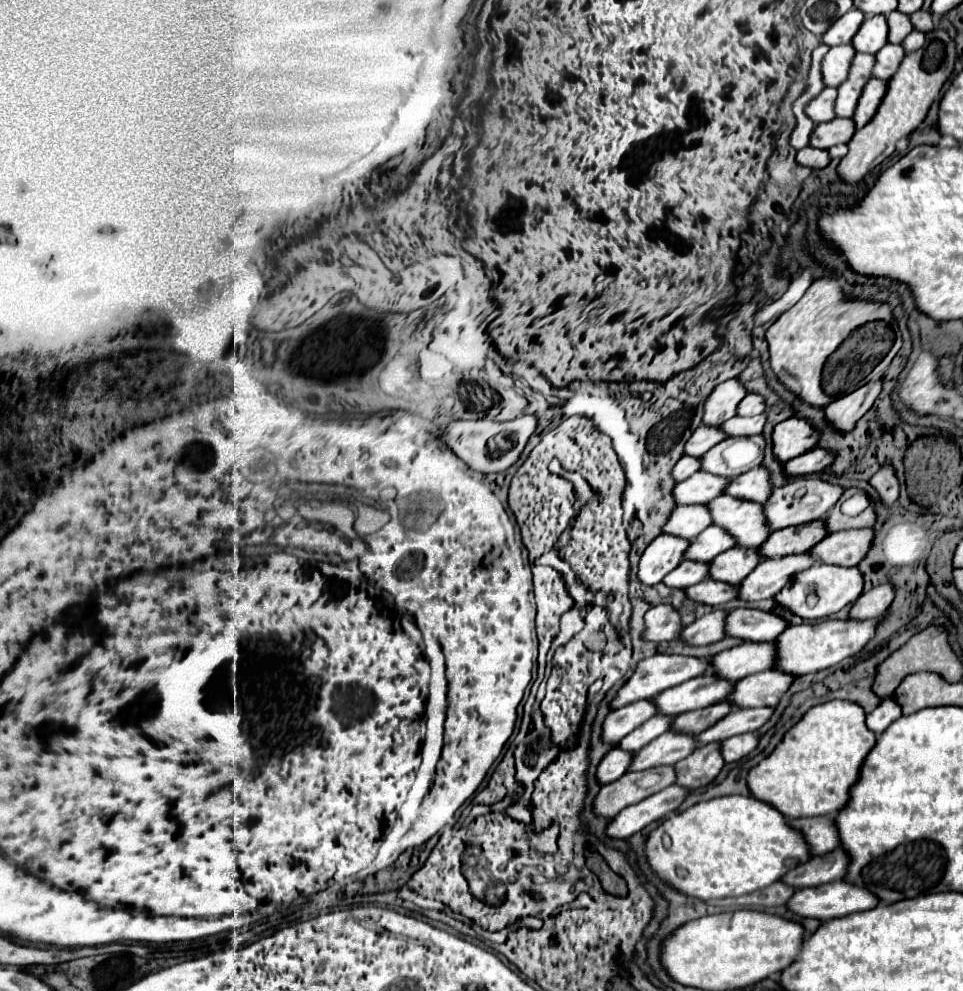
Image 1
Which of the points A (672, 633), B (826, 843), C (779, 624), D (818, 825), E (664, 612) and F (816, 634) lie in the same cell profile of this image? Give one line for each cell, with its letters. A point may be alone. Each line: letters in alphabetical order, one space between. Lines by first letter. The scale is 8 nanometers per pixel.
A E
B D
C
F

